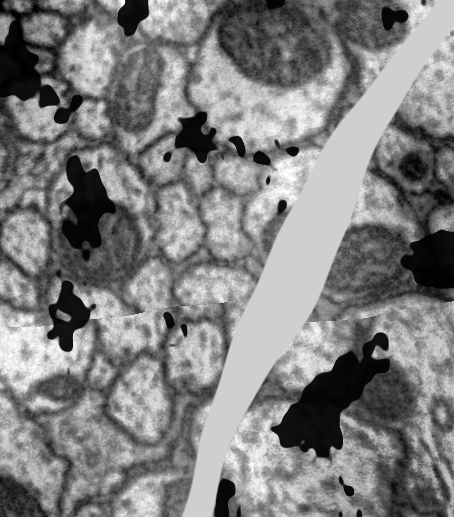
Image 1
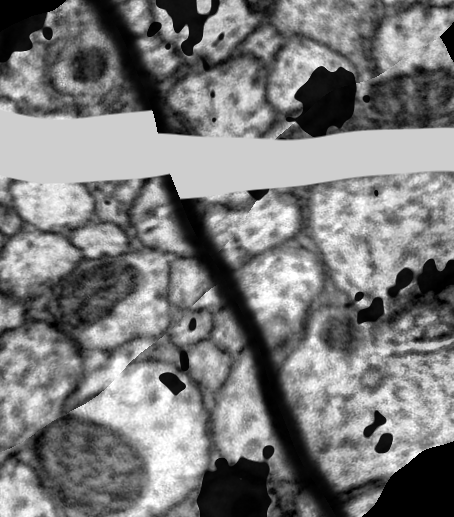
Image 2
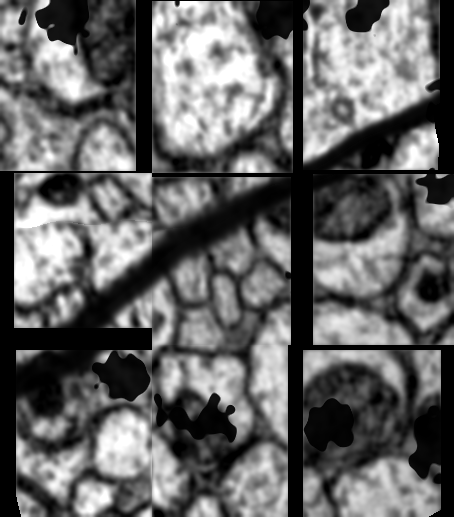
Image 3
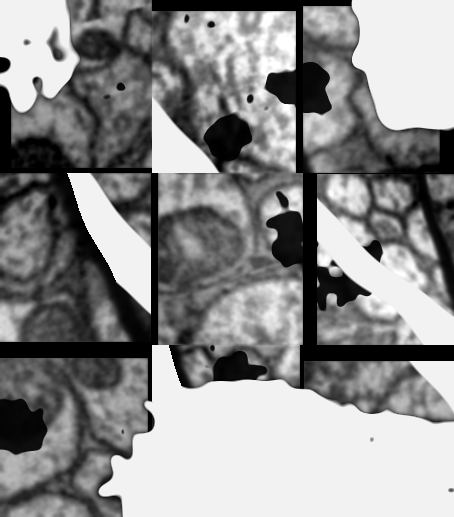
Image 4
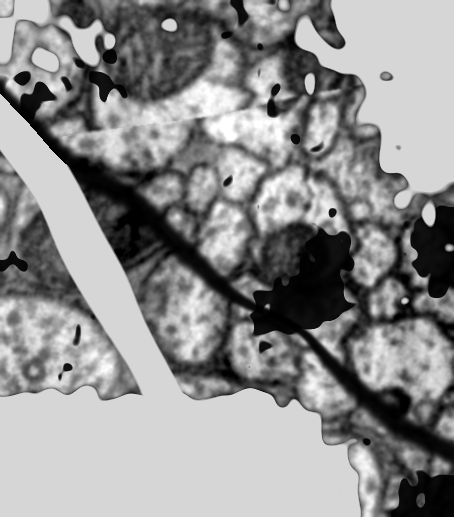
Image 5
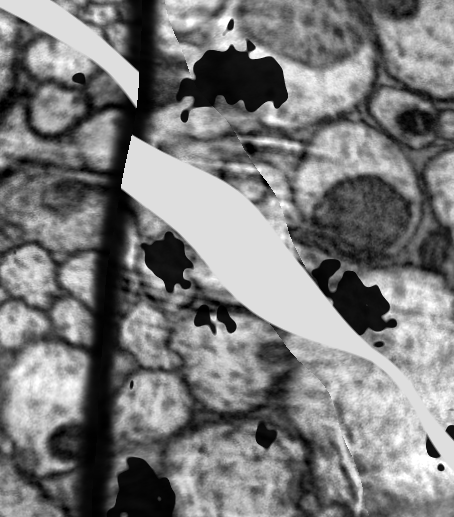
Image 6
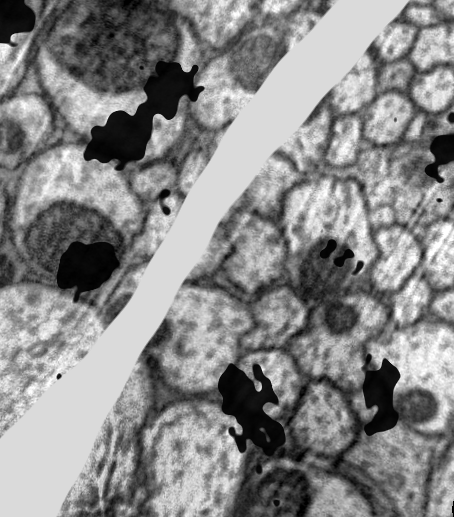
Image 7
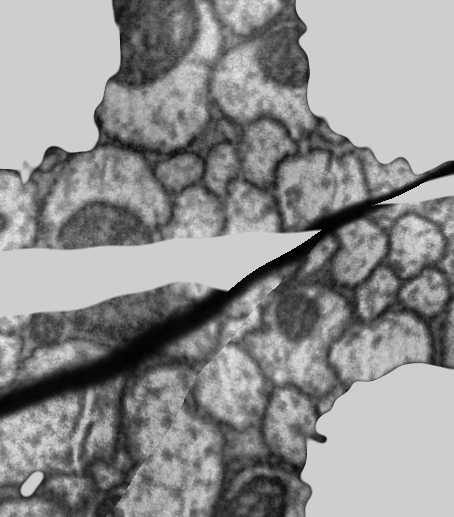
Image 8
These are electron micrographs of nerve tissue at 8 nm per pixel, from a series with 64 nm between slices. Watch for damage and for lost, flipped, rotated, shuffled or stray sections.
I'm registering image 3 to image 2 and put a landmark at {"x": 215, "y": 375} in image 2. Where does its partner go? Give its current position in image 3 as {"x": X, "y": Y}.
{"x": 272, "y": 280}

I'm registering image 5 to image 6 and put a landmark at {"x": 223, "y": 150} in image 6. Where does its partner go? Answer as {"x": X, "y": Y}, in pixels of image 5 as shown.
{"x": 215, "y": 157}

